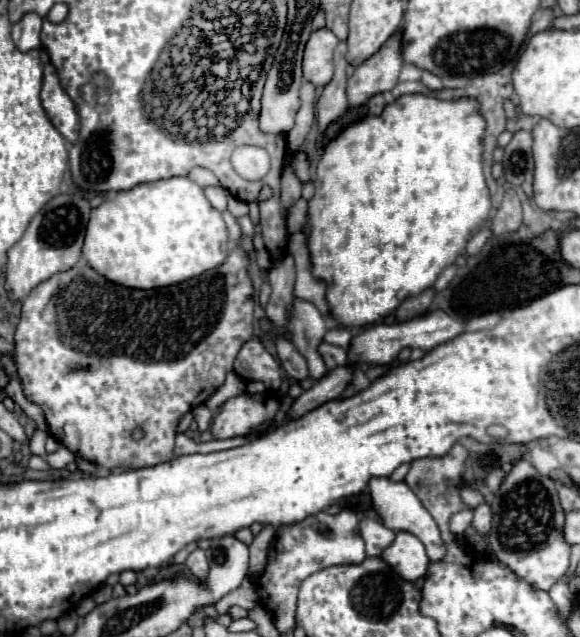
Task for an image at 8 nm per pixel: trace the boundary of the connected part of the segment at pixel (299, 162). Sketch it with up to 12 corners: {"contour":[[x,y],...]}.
{"contour":[[306,153],[294,155],[294,171],[302,181],[310,181]]}

